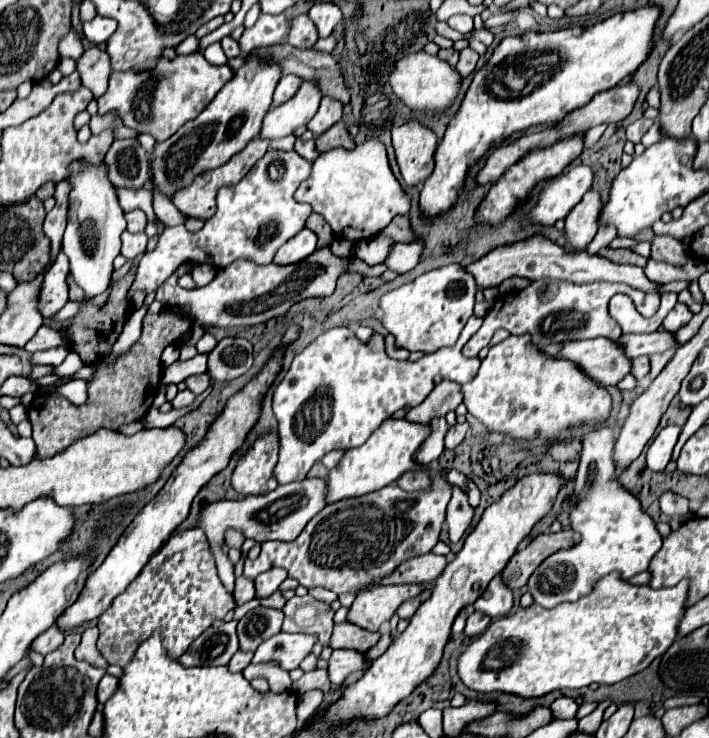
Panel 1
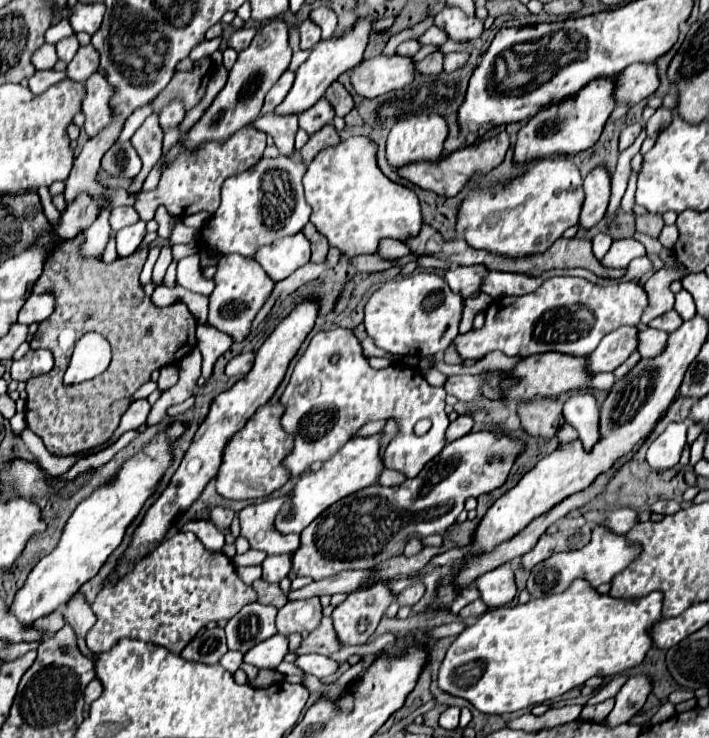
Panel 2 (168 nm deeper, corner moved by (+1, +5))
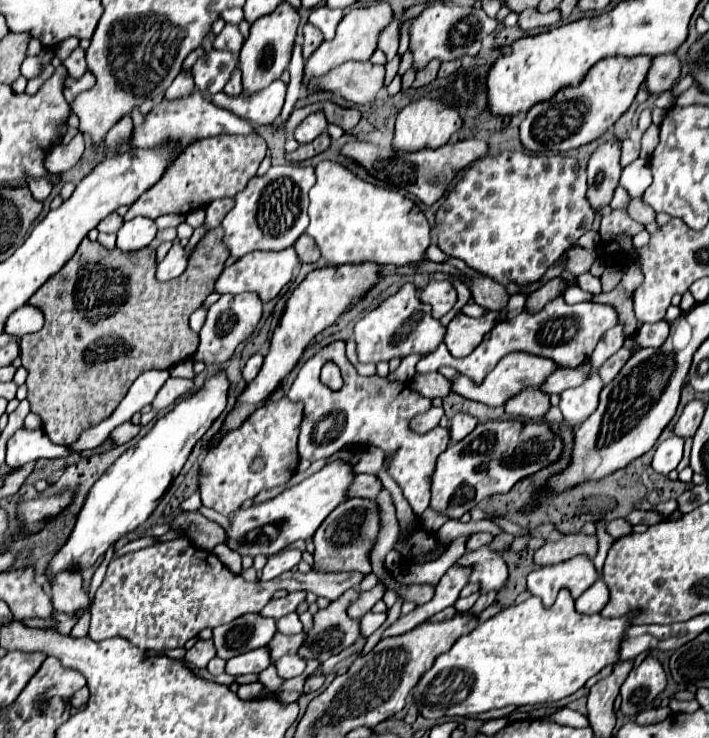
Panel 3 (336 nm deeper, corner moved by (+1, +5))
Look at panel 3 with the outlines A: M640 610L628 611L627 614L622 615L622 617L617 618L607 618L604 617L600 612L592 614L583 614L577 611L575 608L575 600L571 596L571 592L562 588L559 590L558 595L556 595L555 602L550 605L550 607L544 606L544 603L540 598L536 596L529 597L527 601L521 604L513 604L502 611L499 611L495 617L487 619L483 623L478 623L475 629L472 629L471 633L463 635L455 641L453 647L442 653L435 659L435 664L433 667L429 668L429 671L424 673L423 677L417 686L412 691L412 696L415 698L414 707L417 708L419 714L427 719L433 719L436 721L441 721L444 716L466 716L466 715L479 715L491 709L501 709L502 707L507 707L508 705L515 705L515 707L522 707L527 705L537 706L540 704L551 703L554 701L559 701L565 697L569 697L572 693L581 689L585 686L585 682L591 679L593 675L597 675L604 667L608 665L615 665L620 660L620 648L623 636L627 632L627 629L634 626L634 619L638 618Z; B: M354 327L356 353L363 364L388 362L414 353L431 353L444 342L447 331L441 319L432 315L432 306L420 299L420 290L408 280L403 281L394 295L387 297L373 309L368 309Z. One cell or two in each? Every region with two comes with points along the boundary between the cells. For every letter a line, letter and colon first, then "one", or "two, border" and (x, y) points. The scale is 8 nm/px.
A: one
B: one

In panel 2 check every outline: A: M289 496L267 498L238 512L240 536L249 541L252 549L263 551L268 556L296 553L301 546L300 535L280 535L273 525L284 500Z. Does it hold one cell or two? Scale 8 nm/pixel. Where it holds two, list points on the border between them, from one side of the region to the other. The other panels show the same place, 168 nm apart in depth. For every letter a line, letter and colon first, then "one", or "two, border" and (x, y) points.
A: one

